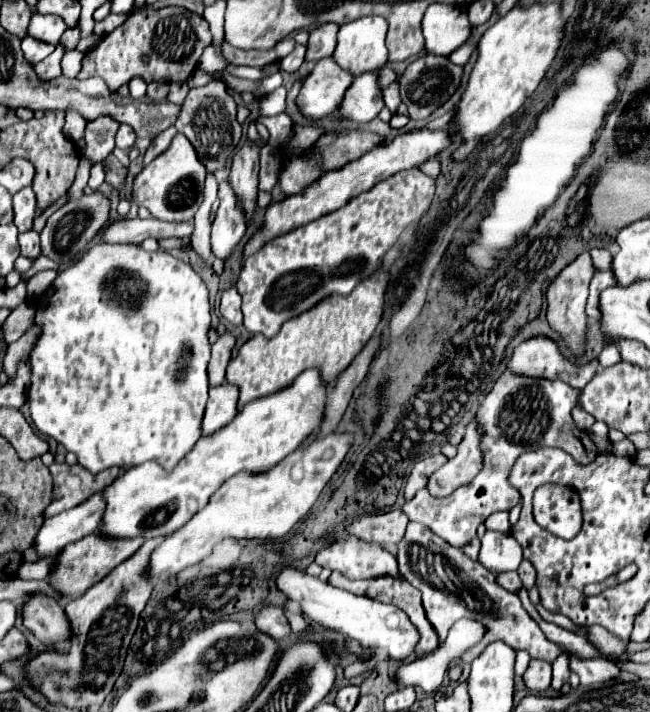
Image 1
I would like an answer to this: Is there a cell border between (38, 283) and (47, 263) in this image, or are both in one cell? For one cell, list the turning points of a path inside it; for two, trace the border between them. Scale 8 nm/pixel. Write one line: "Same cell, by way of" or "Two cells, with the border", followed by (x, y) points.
Two cells, with the border (28, 281), (34, 275), (44, 270), (52, 269), (58, 272)

